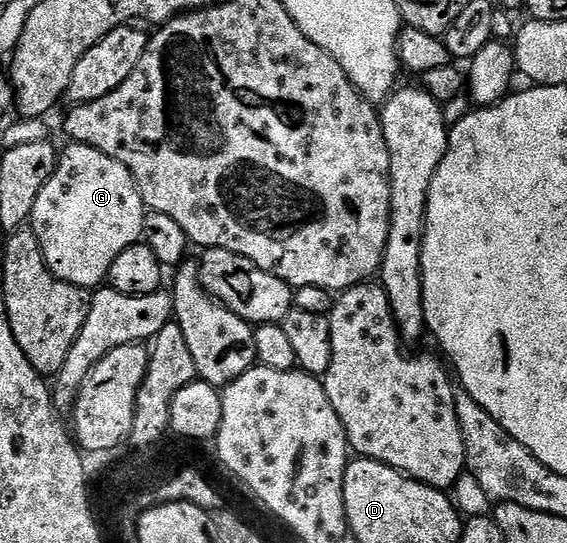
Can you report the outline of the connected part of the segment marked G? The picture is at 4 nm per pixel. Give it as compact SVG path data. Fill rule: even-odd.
M70 142L61 147L56 172L40 188L28 225L40 240L40 252L51 272L90 292L109 279L112 263L124 248L142 242L147 212L136 180L124 164L96 148Z

